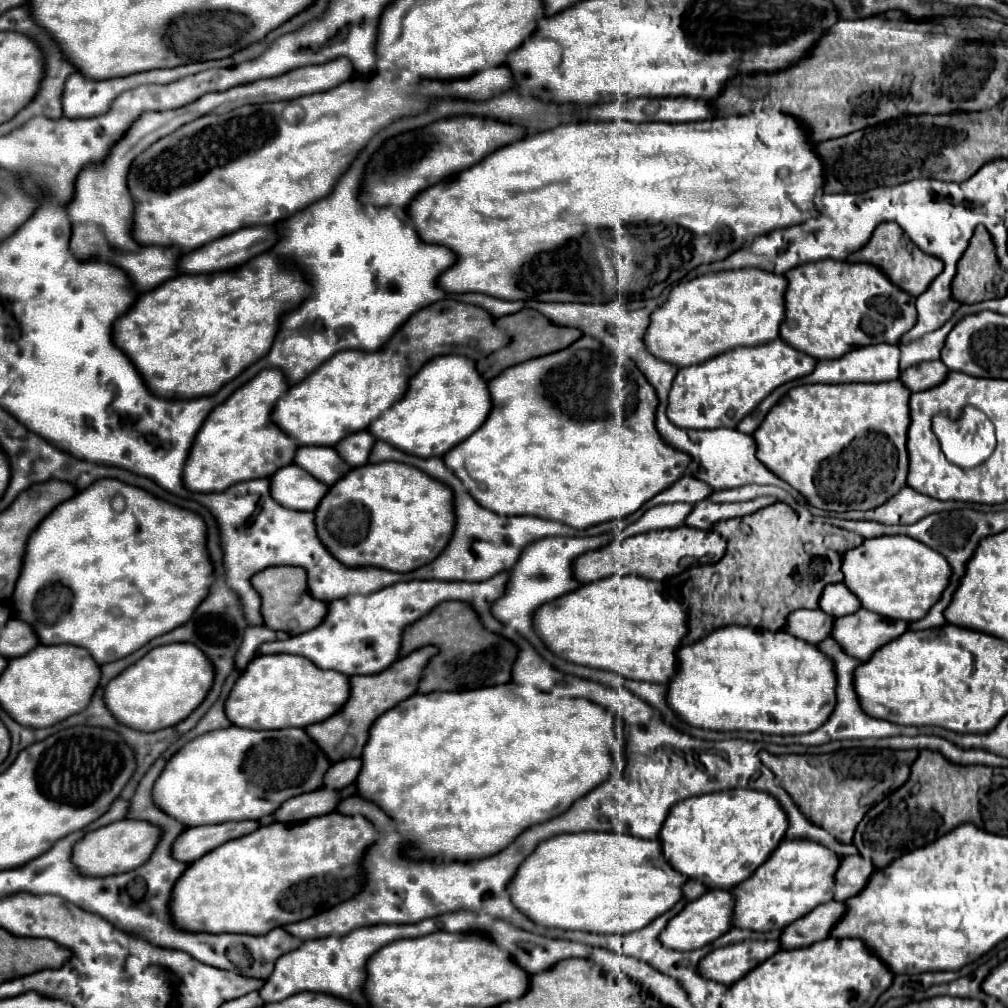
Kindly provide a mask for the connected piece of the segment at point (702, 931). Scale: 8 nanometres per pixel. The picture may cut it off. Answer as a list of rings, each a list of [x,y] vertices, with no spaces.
[[[709,890],[701,898],[689,902],[663,930],[661,942],[675,950],[695,950],[715,942],[733,926],[733,894],[729,890]]]

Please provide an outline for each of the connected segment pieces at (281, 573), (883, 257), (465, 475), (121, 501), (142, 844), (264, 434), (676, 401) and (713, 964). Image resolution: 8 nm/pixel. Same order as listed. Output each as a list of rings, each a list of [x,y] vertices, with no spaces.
[[[271,566],[271,568],[265,568],[263,572],[255,574],[251,582],[253,582],[255,590],[261,594],[261,600],[263,600],[261,612],[263,612],[265,624],[271,630],[285,630],[289,634],[301,634],[301,632],[317,626],[317,624],[321,624],[323,616],[327,614],[329,606],[323,602],[323,614],[321,614],[321,600],[317,600],[309,594],[305,568]]]
[[[883,222],[883,224],[879,224],[875,228],[869,244],[863,246],[861,250],[853,252],[847,260],[849,262],[869,262],[869,264],[879,266],[891,278],[893,284],[897,284],[899,288],[903,288],[911,296],[923,294],[927,290],[927,286],[941,274],[941,268],[943,268],[943,264],[941,264],[939,258],[921,252],[911,242],[911,238],[901,230],[901,226],[895,224],[895,222]]]
[[[583,336],[575,344],[571,344],[569,348],[559,350],[555,354],[533,358],[533,360],[527,360],[523,364],[507,368],[505,372],[501,372],[497,378],[493,378],[489,382],[493,410],[491,410],[489,418],[485,420],[485,424],[475,434],[471,434],[467,440],[463,440],[453,450],[449,450],[443,456],[443,460],[457,474],[457,478],[463,482],[463,486],[469,490],[469,494],[481,506],[485,506],[487,510],[491,510],[495,514],[503,514],[503,516],[529,514],[529,516],[539,516],[539,518],[547,518],[547,520],[557,520],[557,522],[563,522],[563,524],[569,524],[573,528],[583,530],[583,528],[589,528],[589,526],[595,526],[595,524],[601,524],[601,522],[609,522],[609,520],[615,520],[615,518],[625,518],[625,516],[637,512],[647,500],[651,500],[659,492],[673,486],[683,476],[691,458],[685,452],[681,452],[677,448],[671,448],[659,436],[659,432],[655,428],[655,410],[657,410],[659,400],[657,400],[655,388],[647,382],[643,372],[639,372],[639,368],[635,364],[629,364],[629,370],[623,370],[623,376],[625,376],[625,372],[627,372],[627,376],[633,376],[633,398],[631,398],[631,394],[627,392],[629,380],[627,382],[615,380],[615,376],[613,376],[615,370],[613,368],[615,366],[613,366],[611,352],[605,346],[601,346],[599,340],[595,340],[591,336]]]
[[[97,480],[59,504],[33,532],[13,602],[19,618],[35,628],[41,644],[81,646],[91,652],[97,664],[107,664],[133,654],[169,628],[185,624],[193,616],[193,608],[205,600],[211,574],[207,524],[197,512],[119,480]]]
[[[129,818],[119,820],[95,832],[85,834],[85,838],[77,842],[77,848],[73,850],[73,862],[87,876],[111,876],[111,874],[131,872],[149,860],[161,836],[163,836],[163,830],[151,822],[145,822],[145,820],[137,822]]]
[[[269,368],[217,406],[195,436],[185,464],[185,486],[193,492],[223,492],[237,482],[269,478],[279,468],[289,466],[299,444],[293,444],[293,440],[273,424],[271,416],[273,404],[277,404],[287,390],[289,384],[285,376],[281,376],[277,368]]]
[[[785,340],[755,348],[733,348],[703,364],[681,368],[669,392],[667,416],[679,428],[735,428],[775,388],[813,372],[817,360]]]
[[[745,940],[725,948],[717,948],[709,952],[701,964],[699,972],[711,980],[731,986],[741,980],[749,970],[763,964],[775,952],[781,950],[779,940]]]

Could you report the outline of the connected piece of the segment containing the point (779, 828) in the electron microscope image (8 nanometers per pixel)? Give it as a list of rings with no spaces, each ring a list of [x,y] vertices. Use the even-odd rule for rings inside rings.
[[[735,788],[675,804],[661,828],[659,840],[665,858],[677,872],[701,880],[707,888],[733,888],[747,880],[781,844],[787,822],[785,810],[771,794]]]

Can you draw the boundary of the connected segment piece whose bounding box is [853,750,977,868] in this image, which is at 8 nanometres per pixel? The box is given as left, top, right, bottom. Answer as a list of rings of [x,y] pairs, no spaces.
[[[923,750],[911,768],[909,782],[865,814],[865,818],[857,826],[853,844],[857,846],[861,856],[873,860],[875,868],[885,868],[905,852],[917,850],[965,822],[977,826],[977,766],[959,766],[949,762],[941,752]]]

